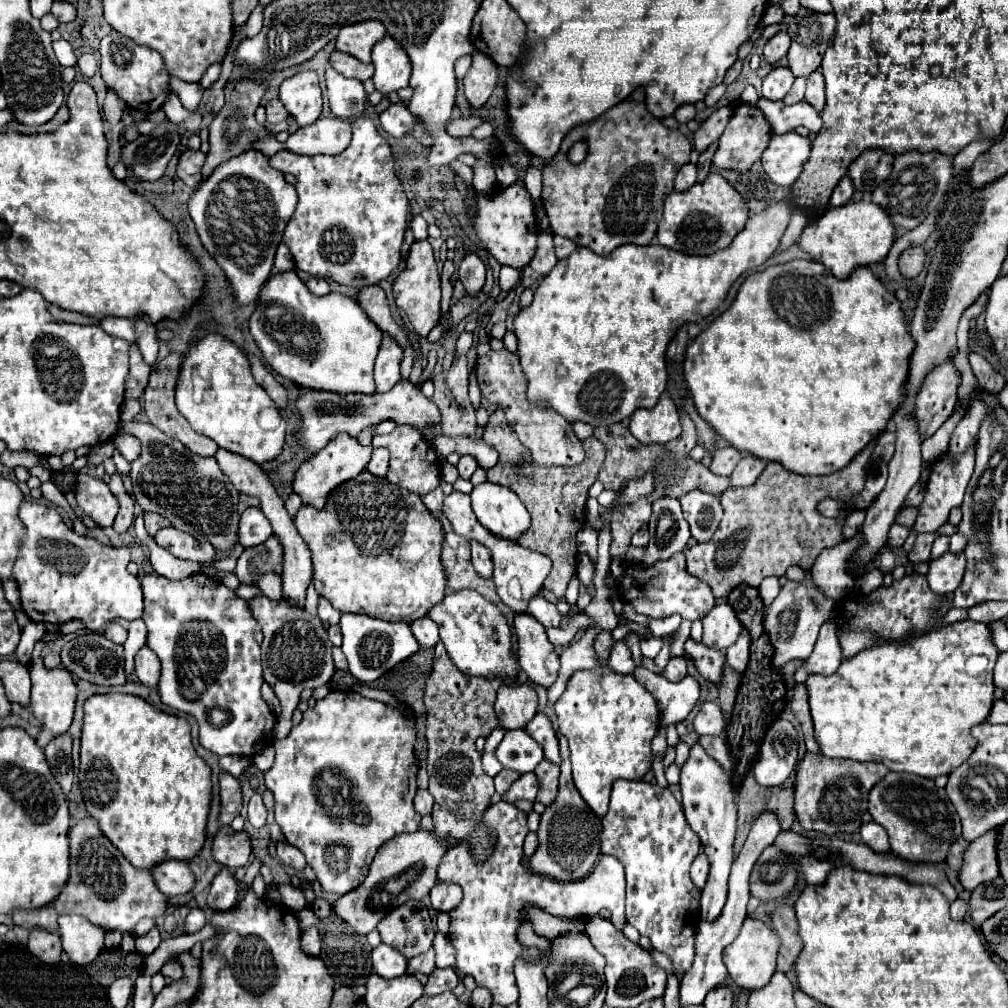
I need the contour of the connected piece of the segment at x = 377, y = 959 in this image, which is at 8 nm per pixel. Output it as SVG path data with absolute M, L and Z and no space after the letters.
M379 944L371 952L371 960L373 960L373 972L383 978L397 978L407 970L407 960L401 956L401 952L393 950L387 944Z

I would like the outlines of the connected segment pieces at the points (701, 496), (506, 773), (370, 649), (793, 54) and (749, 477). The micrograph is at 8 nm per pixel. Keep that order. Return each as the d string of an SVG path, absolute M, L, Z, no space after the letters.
M693 490L681 496L679 502L683 508L685 520L689 522L691 536L697 542L709 540L709 536L713 536L713 532L717 530L717 524L721 522L721 514L723 514L719 498L715 494Z
M501 770L493 780L495 780L495 790L499 792L499 794L503 794L509 786L511 786L511 782L513 780L517 780L519 778L519 774L517 772L511 772L511 770Z
M343 614L339 626L343 634L341 650L349 662L349 672L365 684L375 682L379 676L415 654L419 648L407 622L385 622L379 618L369 618L367 614Z
M801 8L795 16L785 18L791 36L789 68L795 76L809 76L821 66L823 54L835 32L835 14L817 14Z
M745 454L743 460L737 464L737 468L735 468L733 474L731 474L731 486L741 486L741 488L745 488L745 486L755 484L755 480L757 480L759 474L763 472L765 464L767 464L765 460L757 458L757 456L753 456L753 454Z

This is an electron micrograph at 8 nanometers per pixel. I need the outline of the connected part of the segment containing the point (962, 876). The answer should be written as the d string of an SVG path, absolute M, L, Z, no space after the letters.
M997 828L989 830L985 836L971 842L969 850L963 858L963 868L959 870L959 880L965 890L975 890L979 884L989 882L999 876L999 864L997 864Z

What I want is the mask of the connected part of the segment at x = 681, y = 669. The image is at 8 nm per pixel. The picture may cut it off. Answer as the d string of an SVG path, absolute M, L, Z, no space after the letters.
M671 656L667 668L663 670L663 676L671 682L677 682L685 676L685 658L683 656Z

